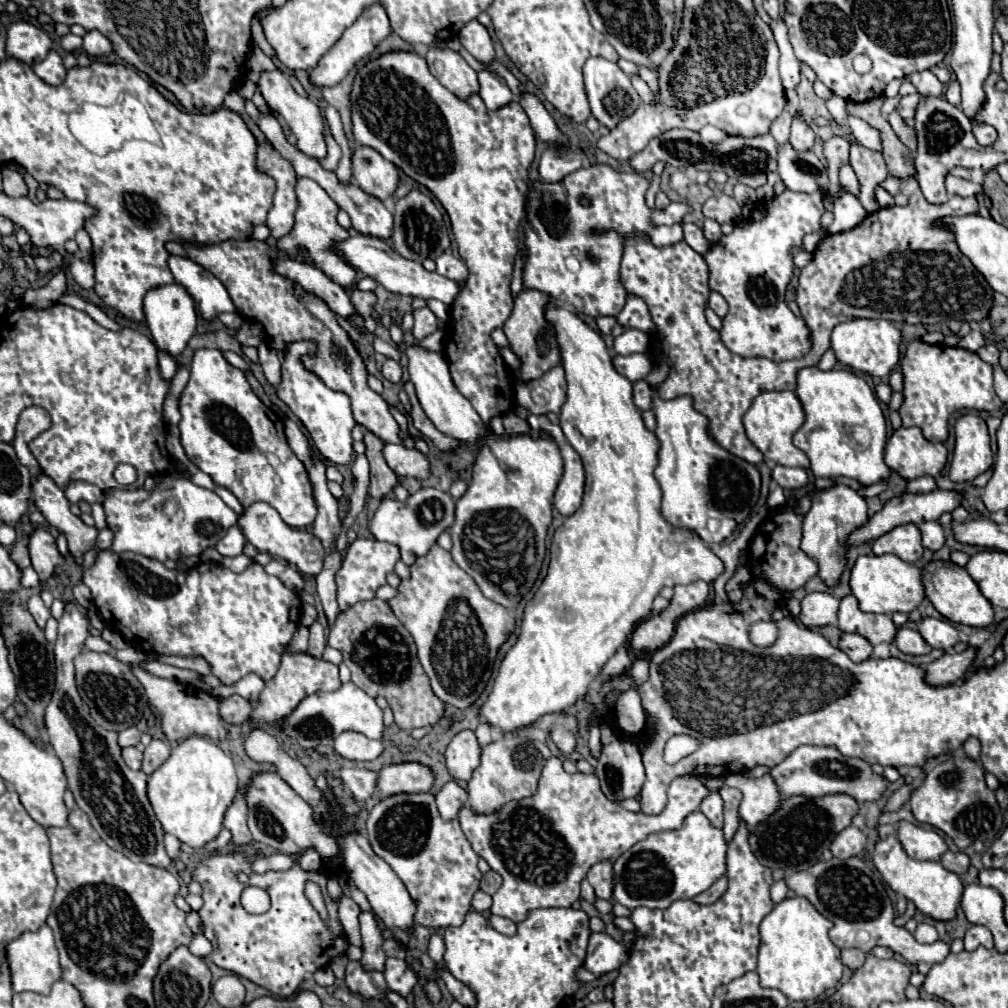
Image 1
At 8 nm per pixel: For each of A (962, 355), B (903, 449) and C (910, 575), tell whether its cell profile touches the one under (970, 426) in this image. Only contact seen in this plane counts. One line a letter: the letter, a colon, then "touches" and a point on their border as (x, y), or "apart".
A: touches (968, 410)
B: touches (949, 457)
C: apart

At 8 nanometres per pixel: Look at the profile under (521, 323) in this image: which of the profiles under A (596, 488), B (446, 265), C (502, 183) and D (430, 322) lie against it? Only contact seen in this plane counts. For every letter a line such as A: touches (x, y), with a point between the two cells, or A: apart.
A: touches (553, 331)
B: apart
C: touches (510, 315)
D: apart

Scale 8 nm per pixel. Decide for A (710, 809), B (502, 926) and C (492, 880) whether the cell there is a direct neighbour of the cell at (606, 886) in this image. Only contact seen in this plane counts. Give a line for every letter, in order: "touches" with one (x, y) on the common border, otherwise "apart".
A: apart
B: apart
C: apart

